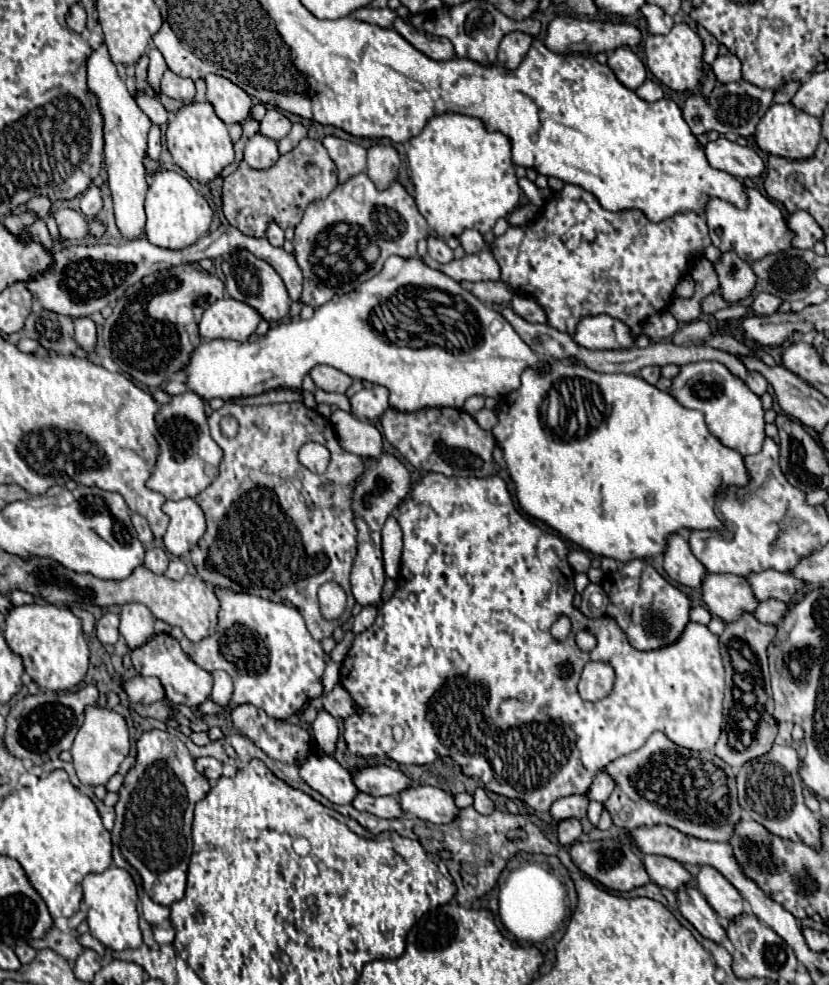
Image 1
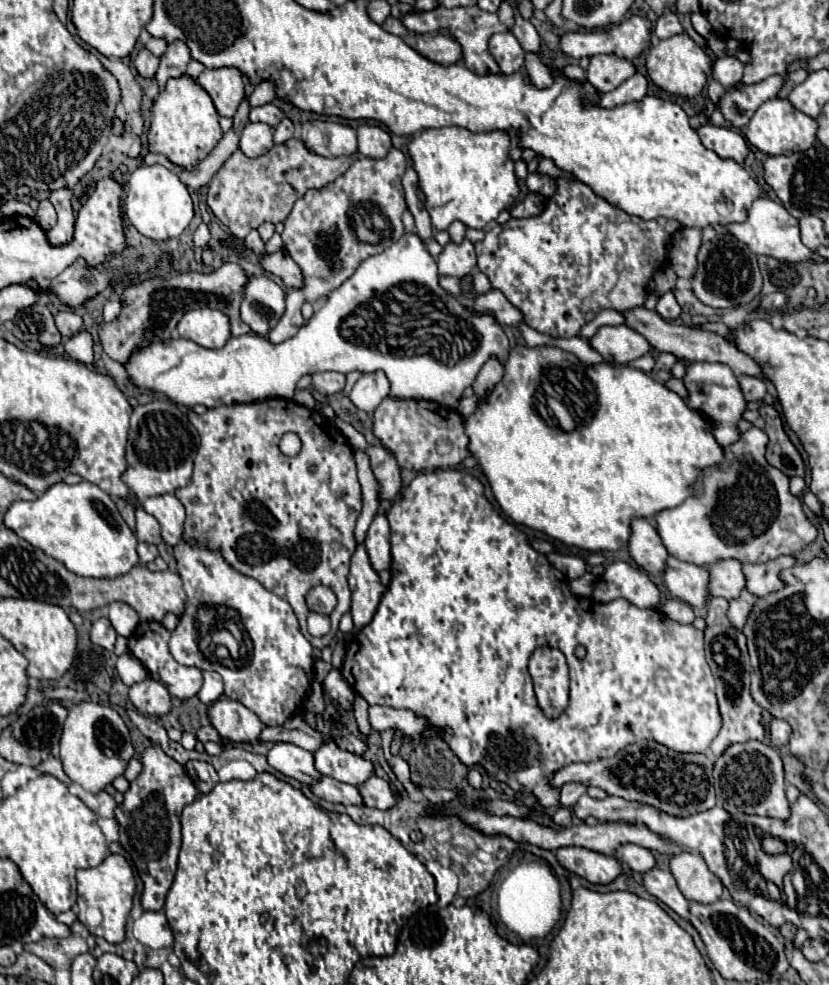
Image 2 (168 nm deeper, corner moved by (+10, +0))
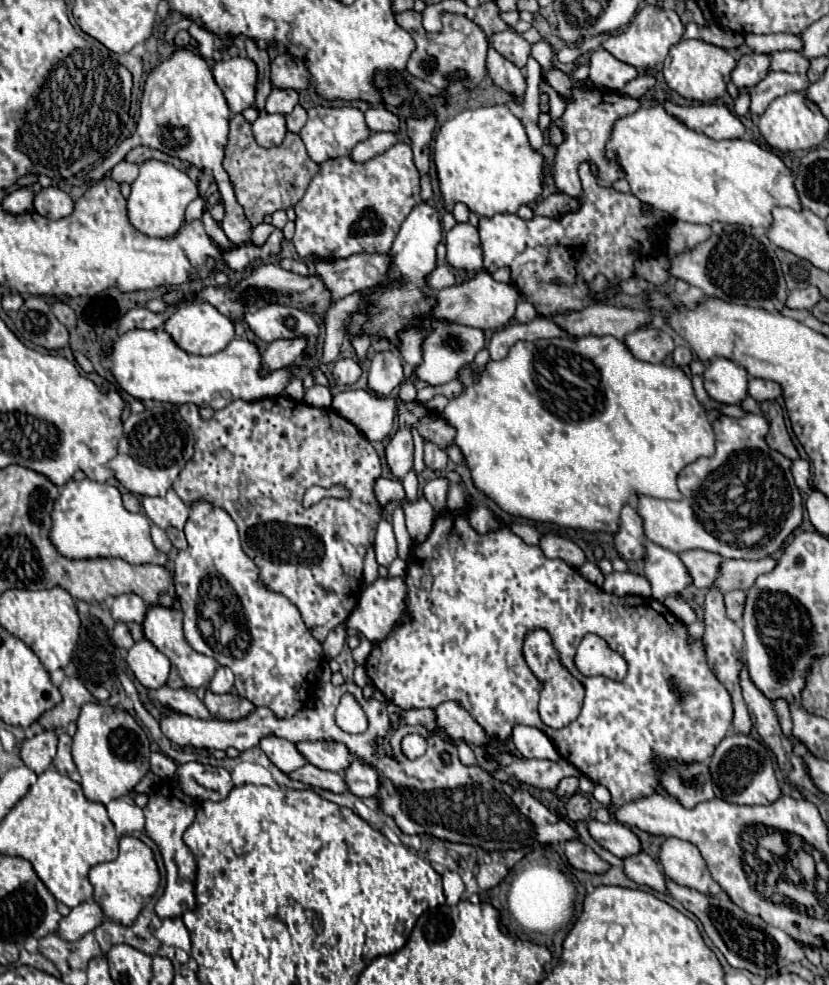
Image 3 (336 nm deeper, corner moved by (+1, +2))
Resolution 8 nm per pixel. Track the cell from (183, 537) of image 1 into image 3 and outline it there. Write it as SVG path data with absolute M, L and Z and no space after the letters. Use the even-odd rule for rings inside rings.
M170 489L164 497L144 497L142 507L146 515L160 527L176 527L184 529L186 519L190 515L190 507L176 495L174 489Z

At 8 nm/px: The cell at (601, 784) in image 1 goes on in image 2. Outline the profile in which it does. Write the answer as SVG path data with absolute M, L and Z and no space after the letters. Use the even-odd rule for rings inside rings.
M569 783L569 785L563 785L561 787L561 799L559 799L559 803L563 805L563 807L567 807L567 809L571 809L575 803L577 803L577 799L585 793L585 785L577 785L577 783Z

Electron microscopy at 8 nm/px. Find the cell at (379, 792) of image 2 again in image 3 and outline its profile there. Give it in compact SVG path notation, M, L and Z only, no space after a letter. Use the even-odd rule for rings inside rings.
M354 759L354 763L346 769L346 783L348 783L348 791L354 793L356 797L376 797L380 791L380 777L378 773L362 763L360 759Z

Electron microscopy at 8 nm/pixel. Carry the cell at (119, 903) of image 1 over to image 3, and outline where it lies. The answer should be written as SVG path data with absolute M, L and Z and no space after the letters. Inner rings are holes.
M122 837L120 839L120 855L114 861L94 865L90 869L90 883L94 887L94 903L100 905L104 915L114 921L122 923L124 927L130 927L134 919L140 913L140 903L148 899L158 889L160 873L154 861L152 851L134 837Z

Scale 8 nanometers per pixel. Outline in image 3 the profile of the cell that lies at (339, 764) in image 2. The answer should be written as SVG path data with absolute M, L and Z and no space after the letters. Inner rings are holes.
M306 741L306 743L298 743L296 747L308 759L308 763L324 771L342 773L354 761L354 755L350 755L350 751L342 747L342 743L334 743L334 741Z

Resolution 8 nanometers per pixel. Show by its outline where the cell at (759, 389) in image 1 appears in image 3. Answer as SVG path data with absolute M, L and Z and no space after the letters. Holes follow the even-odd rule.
M750 377L748 379L748 393L760 403L760 401L770 401L770 399L776 399L778 395L782 395L782 387L774 381Z

